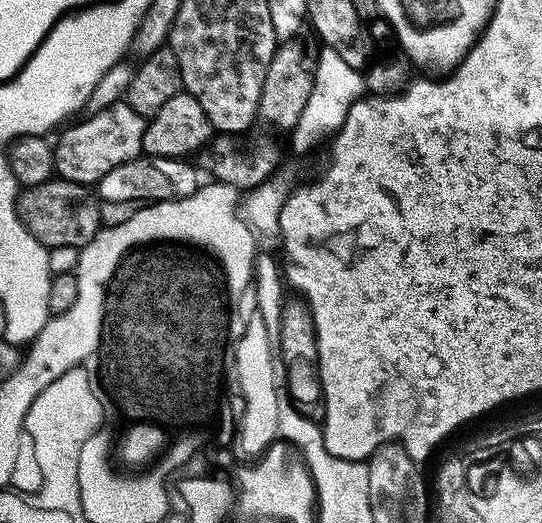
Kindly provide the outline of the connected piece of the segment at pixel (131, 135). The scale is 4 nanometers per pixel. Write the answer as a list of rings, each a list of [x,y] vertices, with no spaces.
[[[124,102],[107,106],[107,110],[99,110],[99,114],[94,116],[85,116],[78,124],[70,123],[64,129],[66,132],[53,144],[53,166],[56,175],[76,184],[97,185],[103,174],[142,155],[143,130],[146,123],[146,117],[131,110],[131,106]]]

